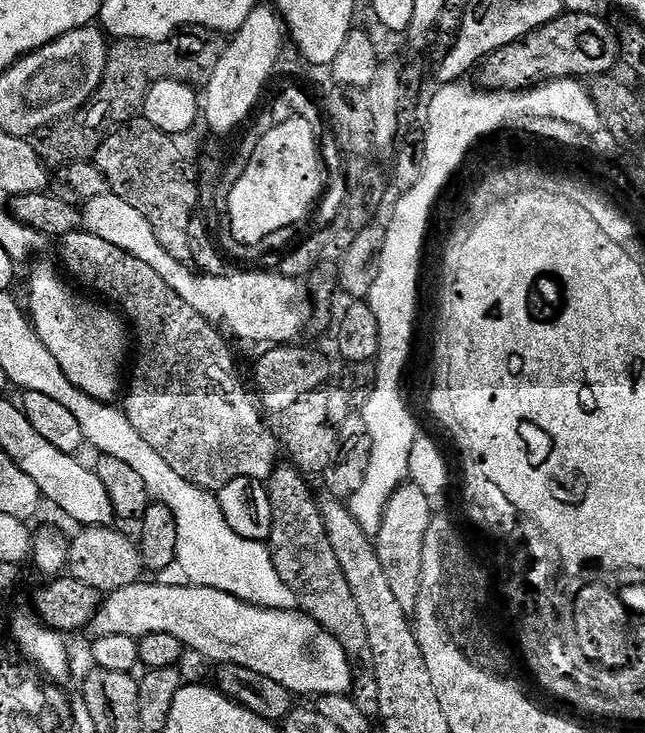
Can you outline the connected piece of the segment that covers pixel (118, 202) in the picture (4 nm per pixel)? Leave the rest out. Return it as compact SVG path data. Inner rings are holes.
M109 194L102 198L94 198L89 204L83 205L82 228L85 233L88 231L92 235L89 237L95 238L99 243L118 246L118 250L126 250L130 254L134 254L134 258L142 258L142 262L146 262L146 266L150 266L150 270L158 270L158 278L162 278L166 282L166 286L170 286L170 290L174 290L174 294L178 294L178 298L182 298L182 302L194 306L194 310L198 310L198 314L202 314L213 324L223 326L225 329L228 327L240 340L253 340L256 344L264 344L260 346L280 346L285 342L295 341L292 339L303 330L304 323L310 320L310 314L308 318L310 296L303 287L300 289L302 284L299 279L284 277L275 271L272 271L273 273L236 272L233 276L231 274L223 276L201 274L188 264L180 264L174 258L170 258L170 254L166 254L166 250L162 250L162 242L158 242L150 222L146 222L146 218L142 218L141 212L134 210L134 206L130 206L130 202L126 202L122 198Z

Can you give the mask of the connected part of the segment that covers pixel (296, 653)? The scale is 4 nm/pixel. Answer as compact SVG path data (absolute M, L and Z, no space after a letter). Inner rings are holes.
M137 582L126 586L122 590L111 593L101 603L98 614L92 619L90 628L95 631L95 635L110 636L112 634L126 634L127 636L135 636L137 638L145 636L146 634L174 634L174 638L178 638L185 646L185 649L197 652L200 656L205 656L208 660L213 660L216 666L222 664L233 664L234 666L246 666L246 670L254 670L257 674L266 674L266 678L274 678L274 682L279 682L281 686L286 686L286 690L290 690L297 697L312 696L311 698L319 698L324 695L342 695L353 691L354 681L352 678L352 663L348 660L346 650L342 650L342 646L338 642L338 638L334 638L334 634L326 631L322 625L308 615L303 610L293 610L287 612L286 610L274 610L273 608L259 608L253 604L242 602L238 598L234 598L230 594L226 594L222 590L214 590L213 588L197 588L189 586L187 583L179 582L180 584L144 584L145 582Z

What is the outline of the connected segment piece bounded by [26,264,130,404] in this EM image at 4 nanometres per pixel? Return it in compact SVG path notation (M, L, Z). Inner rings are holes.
M40 264L33 270L32 277L28 280L26 308L30 313L32 326L36 329L38 338L42 338L42 346L46 346L46 350L50 350L50 354L54 354L54 362L58 362L58 366L62 366L62 374L66 374L66 378L70 378L74 387L82 390L90 398L102 401L103 404L112 404L115 396L117 395L117 399L122 392L120 375L124 372L124 359L127 356L129 359L130 356L129 329L119 311L113 310L107 303L97 302L95 299L87 300L86 297L79 296L75 292L77 289L59 271L57 272L48 264Z

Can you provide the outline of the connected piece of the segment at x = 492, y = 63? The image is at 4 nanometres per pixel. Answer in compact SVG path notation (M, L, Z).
M565 11L518 42L502 46L479 65L479 83L488 90L519 92L560 78L592 80L609 75L620 60L619 37L596 15L594 12Z

